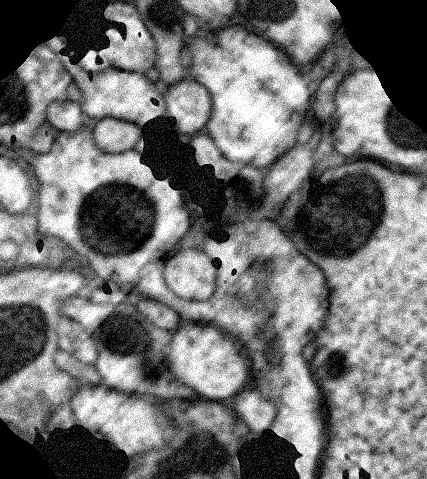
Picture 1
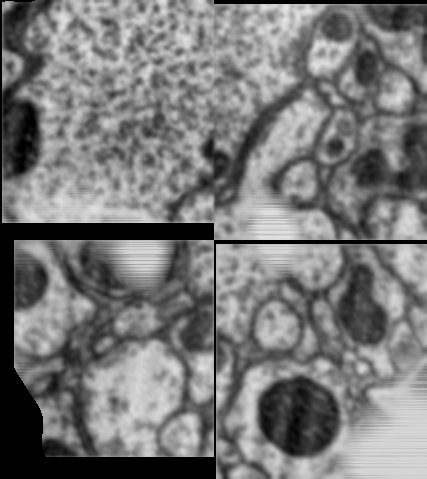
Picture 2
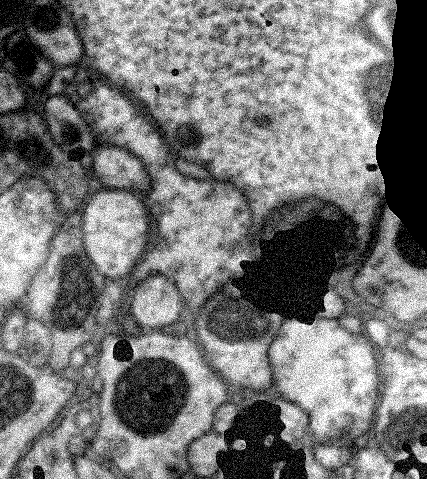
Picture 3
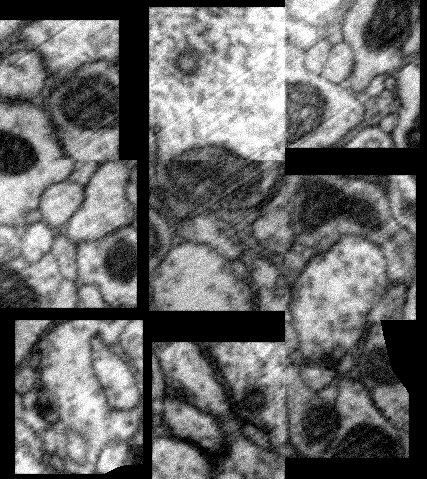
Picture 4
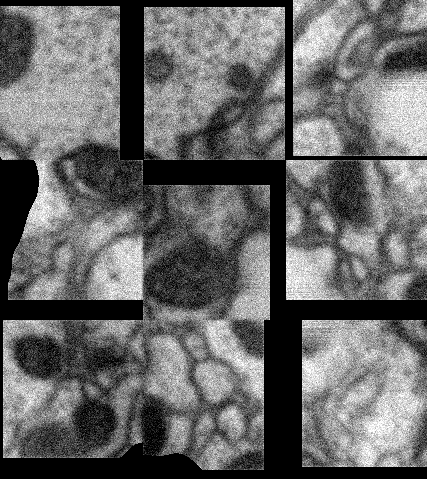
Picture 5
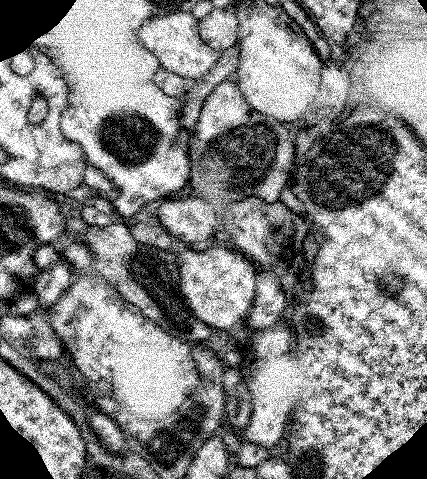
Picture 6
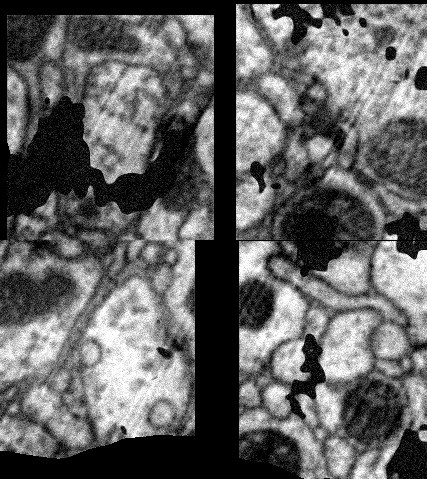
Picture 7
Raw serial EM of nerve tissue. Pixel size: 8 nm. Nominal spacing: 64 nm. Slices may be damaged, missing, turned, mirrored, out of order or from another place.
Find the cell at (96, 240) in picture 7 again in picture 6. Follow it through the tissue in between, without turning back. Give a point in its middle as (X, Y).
(49, 284)

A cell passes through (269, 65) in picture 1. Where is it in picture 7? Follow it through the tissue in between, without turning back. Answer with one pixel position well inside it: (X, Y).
(409, 267)

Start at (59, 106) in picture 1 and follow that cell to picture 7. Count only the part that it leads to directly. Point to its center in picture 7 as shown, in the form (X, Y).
(278, 399)

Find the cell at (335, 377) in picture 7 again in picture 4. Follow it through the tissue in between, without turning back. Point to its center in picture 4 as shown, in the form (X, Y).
(104, 209)

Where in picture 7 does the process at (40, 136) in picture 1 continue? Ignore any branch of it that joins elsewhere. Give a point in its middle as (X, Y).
(247, 395)

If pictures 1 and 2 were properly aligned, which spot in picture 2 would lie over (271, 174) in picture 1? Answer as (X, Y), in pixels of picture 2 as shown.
(161, 330)

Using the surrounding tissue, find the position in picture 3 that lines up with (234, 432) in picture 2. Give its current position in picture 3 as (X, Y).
(216, 401)

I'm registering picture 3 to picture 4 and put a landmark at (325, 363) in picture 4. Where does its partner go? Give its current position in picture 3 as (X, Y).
(339, 440)

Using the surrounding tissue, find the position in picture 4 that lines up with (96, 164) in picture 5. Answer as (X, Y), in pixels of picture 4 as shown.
(241, 178)

